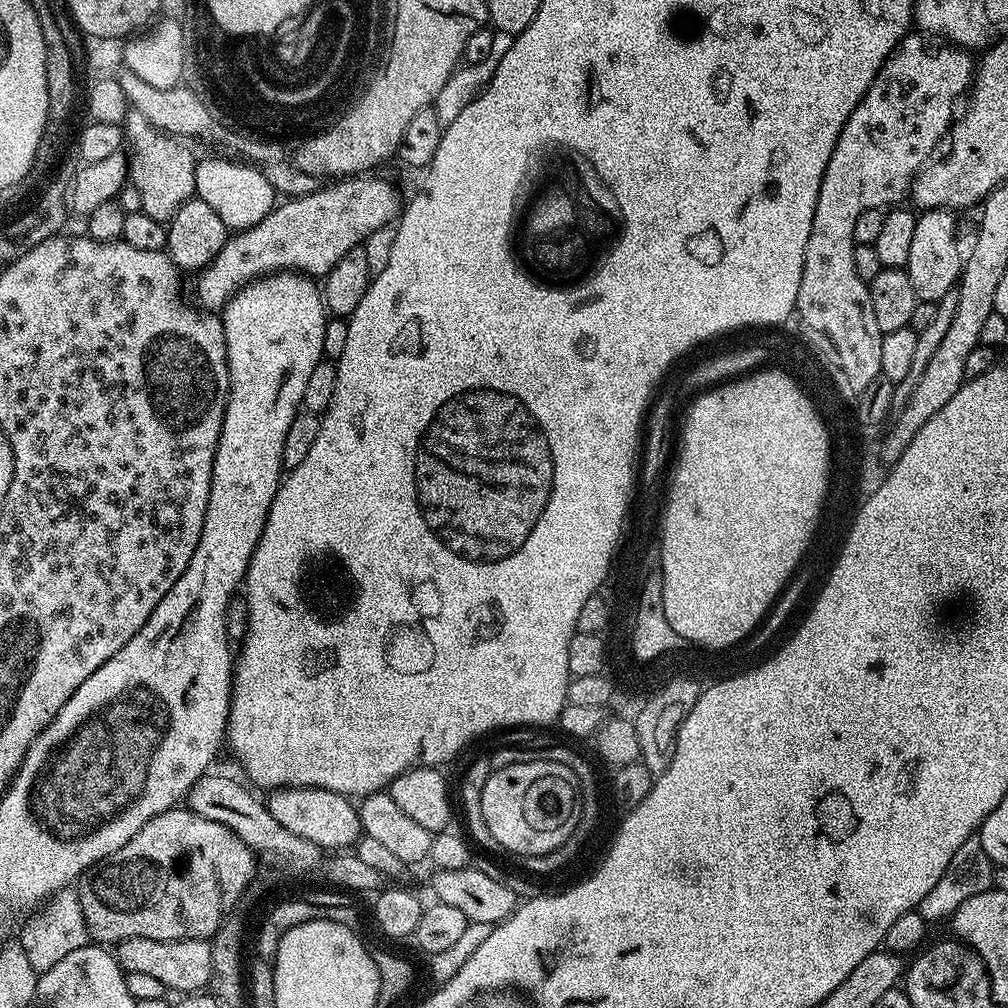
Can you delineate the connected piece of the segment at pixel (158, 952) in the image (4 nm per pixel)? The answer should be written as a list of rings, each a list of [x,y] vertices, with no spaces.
[[[130,938],[129,940],[123,940],[118,945],[115,945],[114,955],[120,967],[124,969],[125,973],[133,972],[134,974],[147,974],[158,978],[158,982],[162,982],[162,986],[166,990],[171,990],[172,988],[176,994],[196,994],[201,990],[207,989],[212,983],[212,945],[208,940],[155,940],[154,938]]]

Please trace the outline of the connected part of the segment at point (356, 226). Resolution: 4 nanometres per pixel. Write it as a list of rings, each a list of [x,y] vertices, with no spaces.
[[[361,174],[328,182],[317,187],[315,192],[304,196],[294,196],[277,203],[272,212],[266,214],[257,225],[244,231],[229,235],[222,250],[214,257],[207,268],[199,269],[196,280],[195,303],[204,310],[220,310],[232,299],[235,292],[246,284],[271,276],[274,272],[298,272],[309,278],[323,278],[351,248],[359,248],[364,240],[374,234],[374,230],[389,227],[402,211],[400,192],[388,180],[376,177],[376,174]]]

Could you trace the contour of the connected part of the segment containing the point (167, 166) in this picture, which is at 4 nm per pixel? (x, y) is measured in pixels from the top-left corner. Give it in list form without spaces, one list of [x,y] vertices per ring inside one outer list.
[[[129,111],[124,117],[122,127],[126,148],[130,153],[128,174],[130,182],[142,198],[141,212],[150,214],[150,218],[167,225],[174,218],[174,214],[178,214],[180,207],[196,196],[195,168],[198,156],[188,149],[191,147],[183,139],[160,132],[137,112]]]

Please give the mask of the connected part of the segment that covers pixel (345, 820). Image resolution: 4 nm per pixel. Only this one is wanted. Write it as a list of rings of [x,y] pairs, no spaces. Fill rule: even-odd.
[[[282,788],[267,793],[266,803],[270,814],[281,826],[286,826],[290,834],[314,842],[322,850],[348,850],[360,839],[360,814],[357,805],[347,796],[325,788]]]

